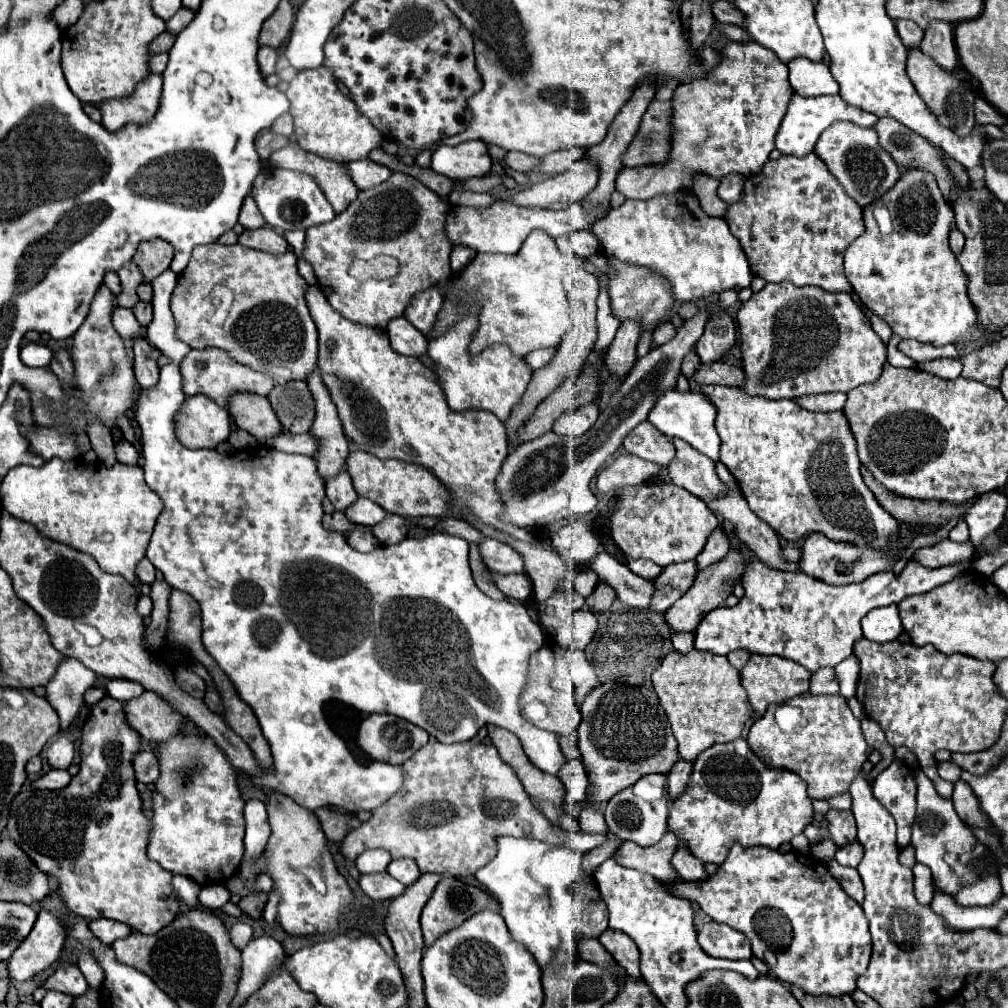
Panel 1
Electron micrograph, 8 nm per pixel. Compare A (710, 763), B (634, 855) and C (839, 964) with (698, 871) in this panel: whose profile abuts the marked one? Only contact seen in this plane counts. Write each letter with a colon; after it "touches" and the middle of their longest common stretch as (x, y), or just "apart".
A: touches (692, 853)
B: touches (673, 865)
C: touches (695, 880)

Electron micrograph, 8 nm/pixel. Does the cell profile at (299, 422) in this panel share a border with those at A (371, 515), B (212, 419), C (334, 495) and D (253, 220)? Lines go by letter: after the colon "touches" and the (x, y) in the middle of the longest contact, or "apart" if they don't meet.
A: apart
B: apart
C: apart
D: apart

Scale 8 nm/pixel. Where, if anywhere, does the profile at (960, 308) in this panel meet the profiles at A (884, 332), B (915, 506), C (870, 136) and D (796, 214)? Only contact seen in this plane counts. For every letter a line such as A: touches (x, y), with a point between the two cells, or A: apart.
A: touches (882, 320)
B: apart
C: touches (886, 191)
D: touches (847, 248)

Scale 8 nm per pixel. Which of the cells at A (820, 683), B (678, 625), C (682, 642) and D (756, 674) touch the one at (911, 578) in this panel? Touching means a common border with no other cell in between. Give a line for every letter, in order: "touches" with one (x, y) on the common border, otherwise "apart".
A: touches (823, 668)
B: touches (743, 557)
C: touches (693, 641)
D: touches (784, 658)

